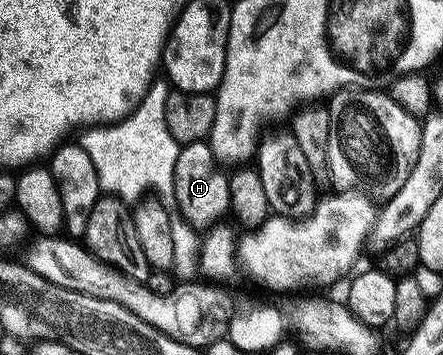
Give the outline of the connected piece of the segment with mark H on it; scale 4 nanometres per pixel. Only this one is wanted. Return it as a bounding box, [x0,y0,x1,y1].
[171,140,230,231]

